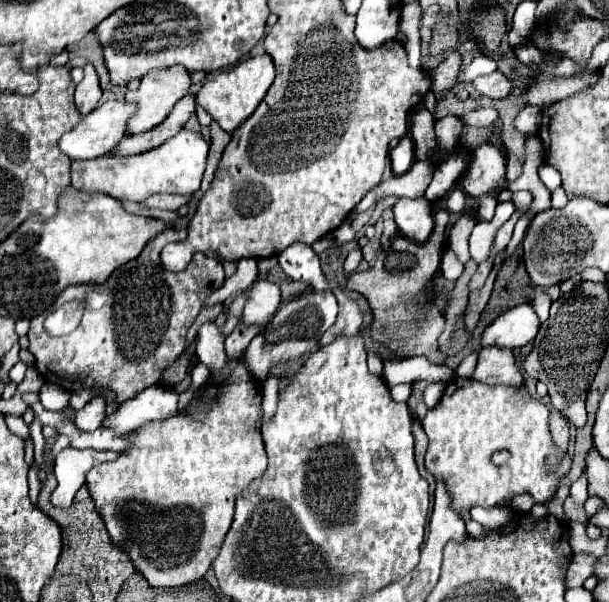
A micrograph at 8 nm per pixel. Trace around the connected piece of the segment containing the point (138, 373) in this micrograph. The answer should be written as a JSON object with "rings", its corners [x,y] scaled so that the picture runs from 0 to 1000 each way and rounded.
{"rings":[[[273,380],[246,397],[227,430],[194,444],[197,483],[190,453],[167,473],[135,470],[108,477],[95,490],[89,510],[102,510],[112,500],[135,500],[135,533],[118,553],[105,560],[82,560],[82,553],[72,547],[76,520],[53,530],[46,580],[59,593],[59,616],[76,633],[92,636],[115,653],[154,640],[174,640],[190,653],[194,669],[204,669],[223,659],[236,643],[253,640],[266,616],[299,590],[305,553],[319,537],[335,497],[368,473],[365,437],[332,420],[322,420],[309,447],[296,453],[269,447],[263,417],[276,404],[296,404],[302,397],[305,380]]]}

